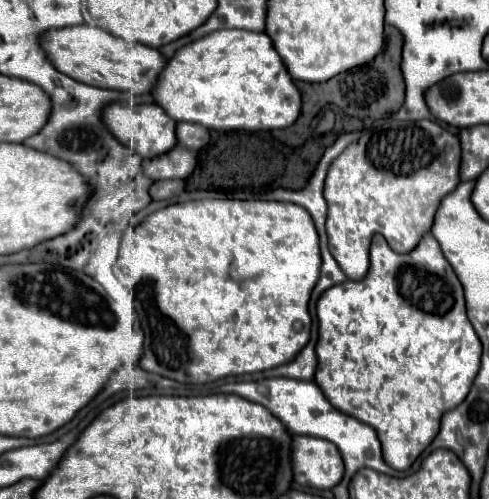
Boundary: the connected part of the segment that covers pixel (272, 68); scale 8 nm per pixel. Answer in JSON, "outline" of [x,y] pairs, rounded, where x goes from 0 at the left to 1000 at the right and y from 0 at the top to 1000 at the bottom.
{"outline":[[[454,58],[362,100],[342,124],[325,168],[313,180],[317,204],[362,244],[399,244],[431,261],[571,261],[603,248],[616,216],[616,184],[566,108],[554,76],[542,64]]]}

